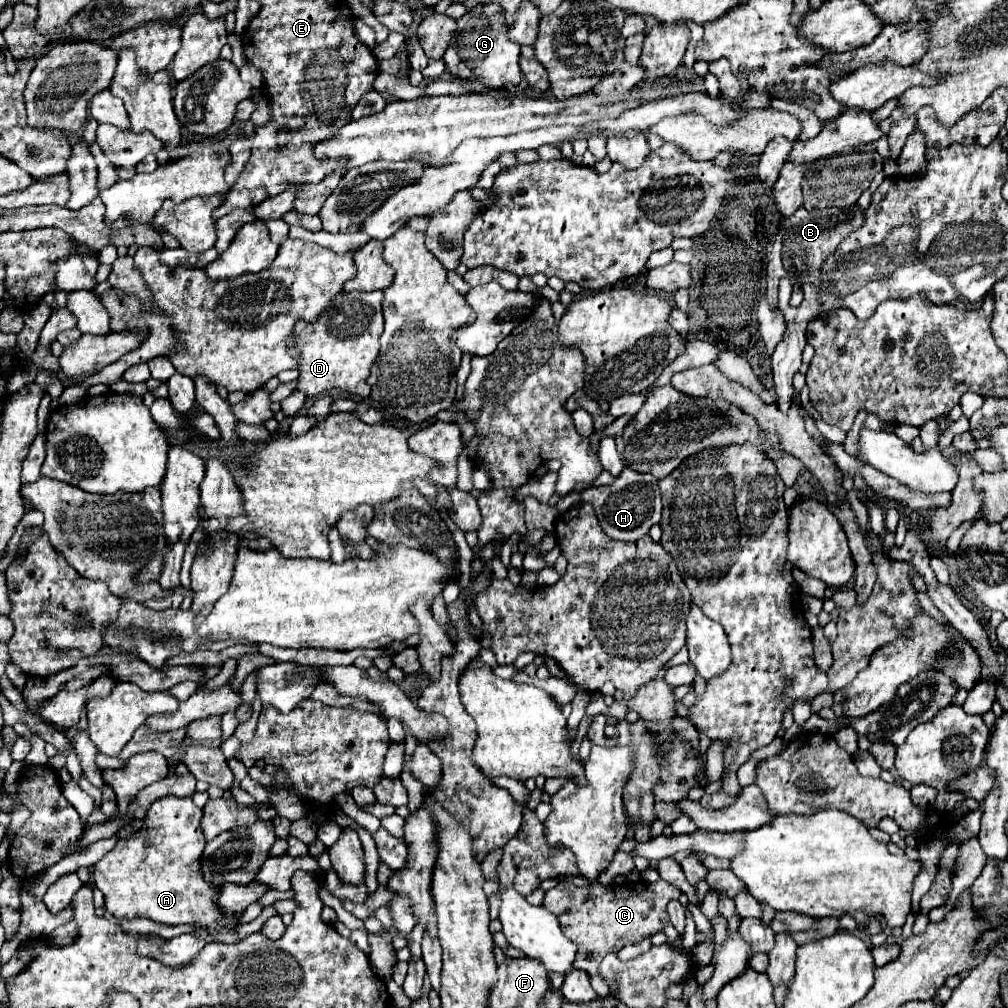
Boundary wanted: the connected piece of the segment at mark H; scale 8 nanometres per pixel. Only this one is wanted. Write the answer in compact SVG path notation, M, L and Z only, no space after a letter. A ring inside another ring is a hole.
M623 468L623 472L607 486L591 486L581 492L581 500L593 504L595 514L601 522L601 528L613 540L635 542L643 538L651 526L661 522L661 492L657 486L657 478L651 474L639 474L631 468Z

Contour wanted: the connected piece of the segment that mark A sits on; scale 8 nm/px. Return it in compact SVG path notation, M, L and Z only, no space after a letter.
M163 796L149 806L143 828L123 838L115 844L111 852L107 852L93 868L95 886L105 894L105 908L119 920L135 920L149 918L153 922L179 926L179 924L195 924L217 932L219 928L227 928L231 932L241 924L241 914L227 914L219 910L219 888L215 884L205 884L201 874L201 854L205 848L205 836L201 830L203 810L193 804L191 798Z

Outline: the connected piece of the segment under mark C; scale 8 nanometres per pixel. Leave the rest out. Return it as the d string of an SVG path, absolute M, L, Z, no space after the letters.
M645 880L623 884L613 882L607 886L593 882L581 888L573 884L557 884L545 894L543 906L557 916L563 934L579 946L575 968L585 970L591 976L591 986L595 988L599 998L605 998L609 994L609 986L599 974L599 964L605 954L621 950L627 942L637 944L661 932L669 924L667 904L671 900L677 900L679 896L681 890L665 880L657 880L653 884Z

